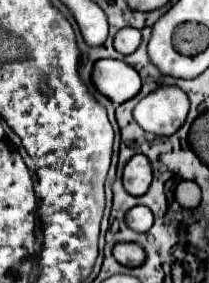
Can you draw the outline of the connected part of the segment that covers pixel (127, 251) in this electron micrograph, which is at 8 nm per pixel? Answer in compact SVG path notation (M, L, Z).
M117 243L113 247L113 257L127 267L137 267L145 261L145 251L137 243Z

